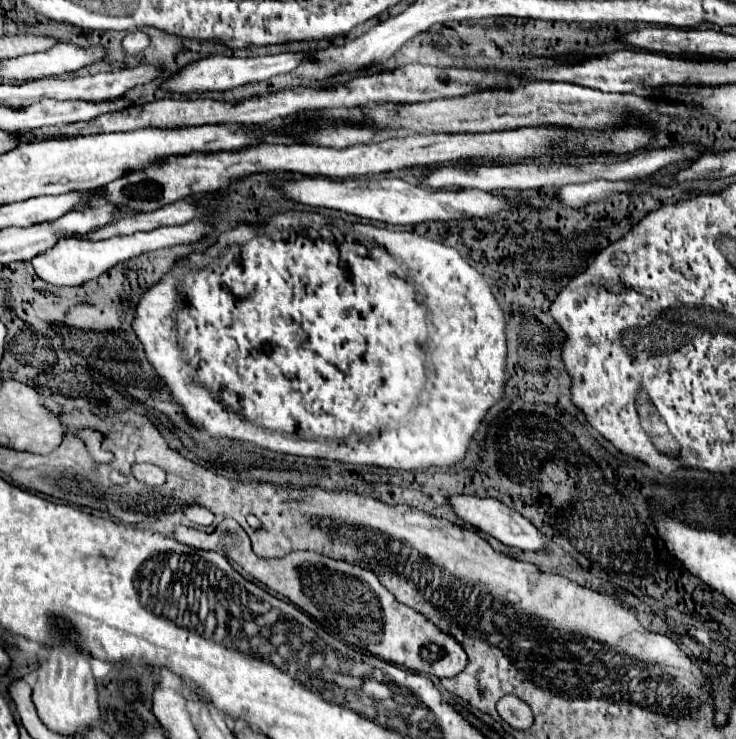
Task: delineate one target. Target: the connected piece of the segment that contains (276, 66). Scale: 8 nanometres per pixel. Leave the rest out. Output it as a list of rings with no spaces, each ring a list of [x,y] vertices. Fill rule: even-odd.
[[[279,53],[279,55],[267,55],[267,57],[227,57],[227,55],[211,55],[205,59],[199,59],[187,67],[183,67],[177,75],[161,83],[163,91],[175,91],[175,93],[189,93],[189,91],[211,91],[211,89],[231,89],[249,81],[265,81],[281,73],[293,71],[301,59],[305,59],[307,53]]]

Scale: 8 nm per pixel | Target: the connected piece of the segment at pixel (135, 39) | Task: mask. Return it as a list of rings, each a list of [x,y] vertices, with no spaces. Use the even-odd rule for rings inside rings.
[[[131,31],[131,33],[127,33],[127,37],[123,39],[123,49],[125,49],[125,53],[129,53],[129,55],[135,55],[135,53],[143,51],[147,45],[149,45],[149,35],[143,33],[143,31]]]

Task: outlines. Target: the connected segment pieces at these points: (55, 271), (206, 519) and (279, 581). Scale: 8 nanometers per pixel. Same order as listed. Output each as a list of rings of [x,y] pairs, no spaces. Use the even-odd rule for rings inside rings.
[[[191,221],[185,225],[175,225],[175,227],[159,227],[149,233],[133,233],[133,235],[115,235],[111,239],[103,241],[89,241],[89,239],[61,239],[53,249],[33,257],[33,267],[35,273],[49,285],[55,287],[79,287],[91,279],[97,279],[111,267],[125,263],[127,259],[133,259],[137,255],[143,255],[145,251],[157,251],[173,245],[185,245],[185,243],[195,243],[201,241],[203,237],[211,235],[215,227],[205,221]]]
[[[191,505],[191,507],[185,509],[185,515],[187,515],[189,521],[193,521],[197,525],[211,525],[213,523],[213,513],[209,509],[205,509],[205,507]]]
[[[233,519],[221,521],[213,533],[205,533],[197,527],[177,525],[173,529],[173,535],[177,541],[189,547],[217,551],[233,559],[269,591],[287,597],[293,605],[297,605],[301,611],[321,623],[329,631],[329,635],[347,643],[353,651],[371,653],[393,665],[405,665],[411,671],[427,673],[437,679],[455,677],[467,665],[467,655],[453,637],[441,633],[429,619],[419,615],[415,609],[399,603],[379,583],[377,575],[365,567],[349,565],[345,561],[337,561],[315,551],[291,551],[281,559],[257,557],[251,549],[247,533]],[[303,573],[313,573],[309,589],[303,589]]]

